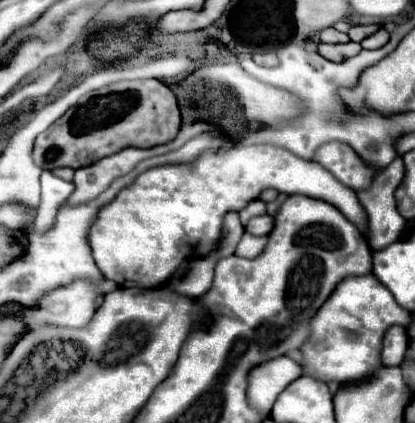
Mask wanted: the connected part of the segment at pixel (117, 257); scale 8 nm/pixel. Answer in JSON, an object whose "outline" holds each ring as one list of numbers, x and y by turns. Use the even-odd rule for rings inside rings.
{"outline":[[235,146,229,150,209,150,191,164,155,166,143,172,139,178,135,178,133,184,123,188,109,204,105,204,97,212,87,234,93,260,107,280,117,282,123,288,129,288,129,286,159,288,171,278,171,274,179,268,181,262,191,258,191,252,193,252,193,258,197,258,197,252,199,252,199,258,211,254,211,250,221,240,225,214,241,212,243,206,247,206,251,200,259,200,259,194,267,188,275,188,277,192,283,192,283,194,303,194,309,198,329,202,335,208,339,208,339,212,343,212,343,216,347,216,347,220,351,220,361,232,367,230,367,216,355,192,339,184,339,180,335,180,335,176,331,176,331,172,327,172,321,164,307,162,275,146]]}

